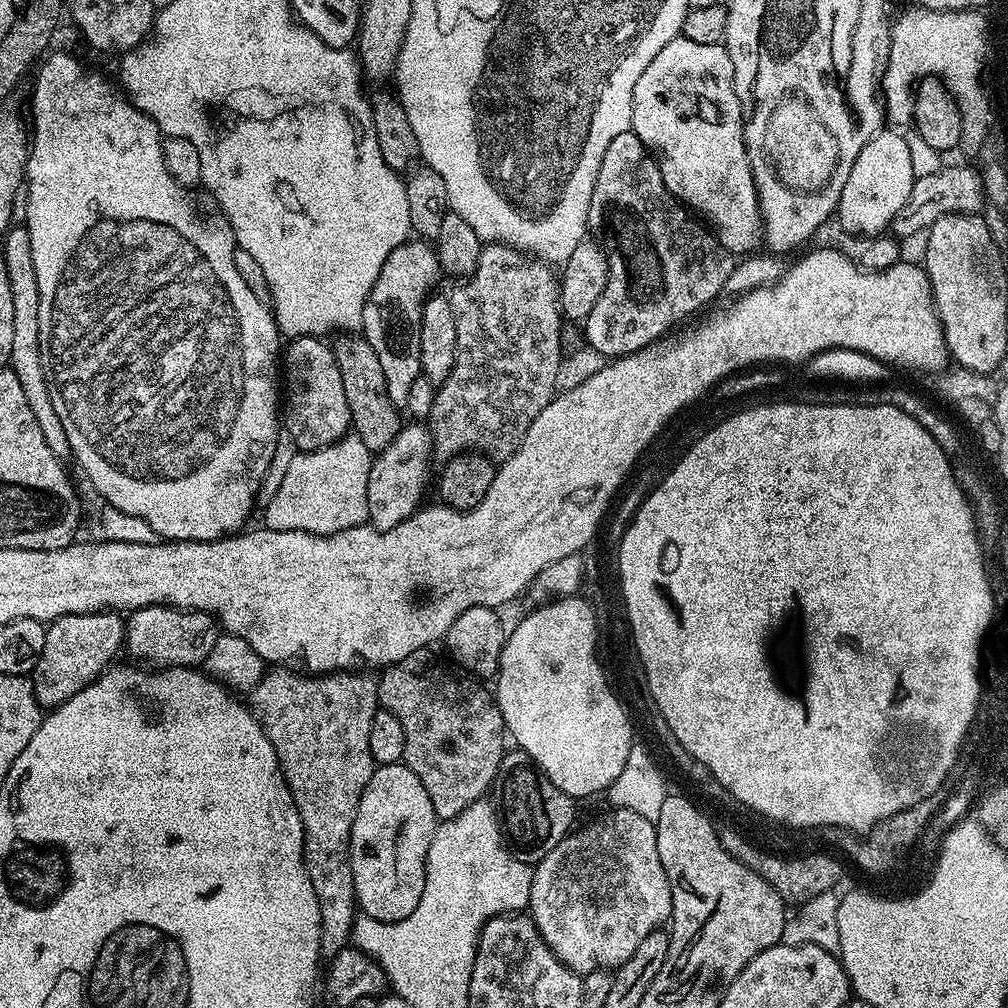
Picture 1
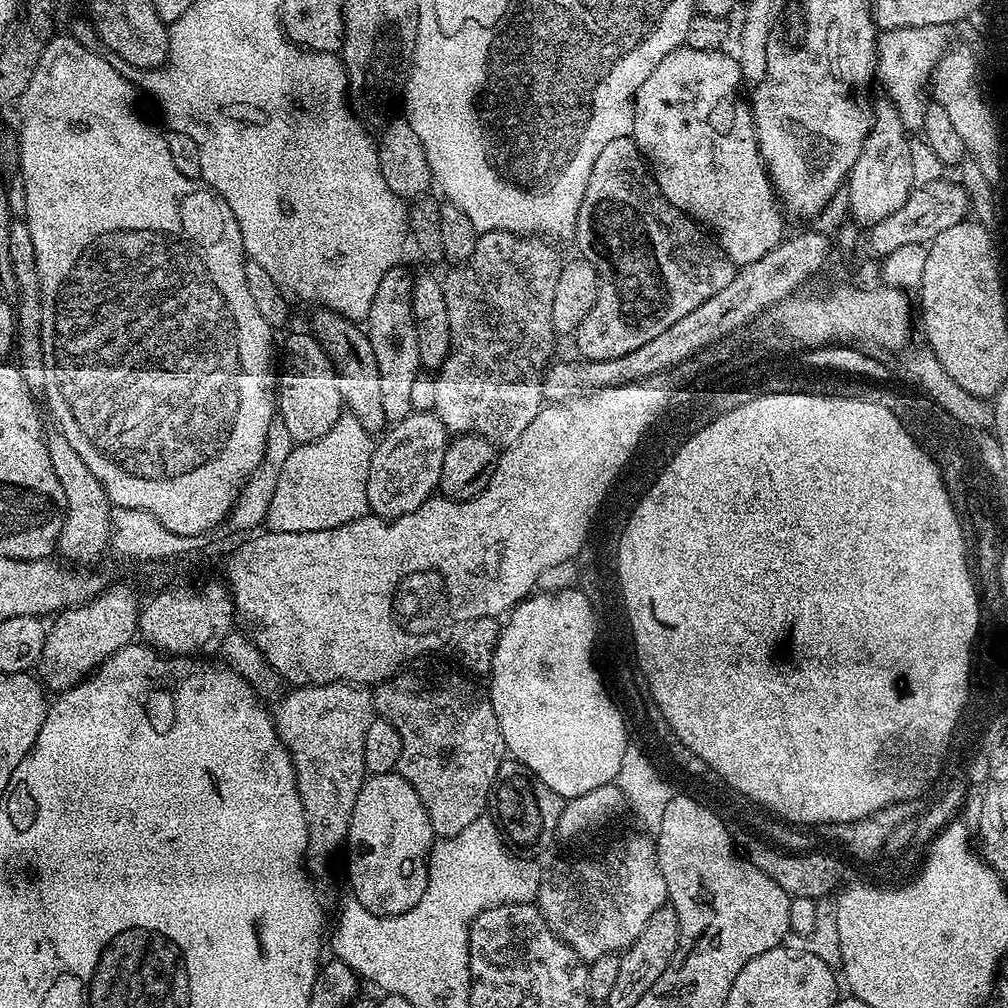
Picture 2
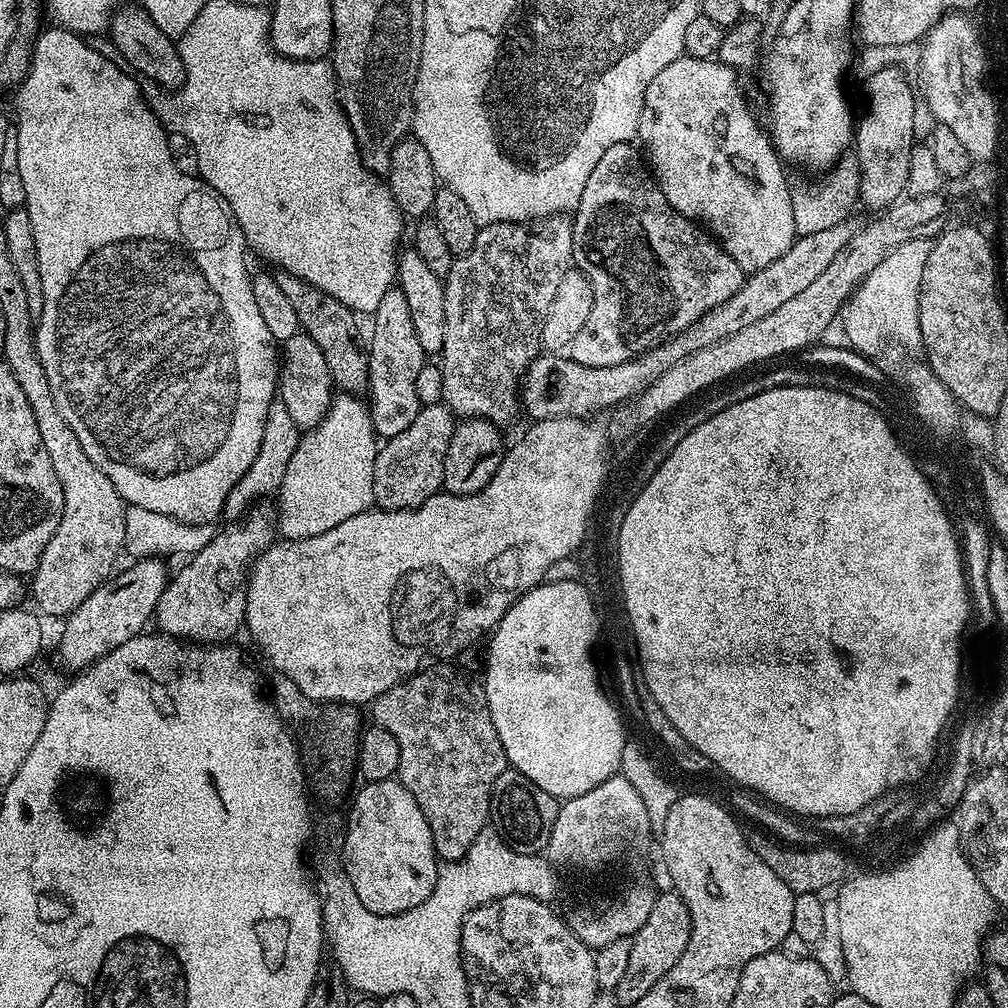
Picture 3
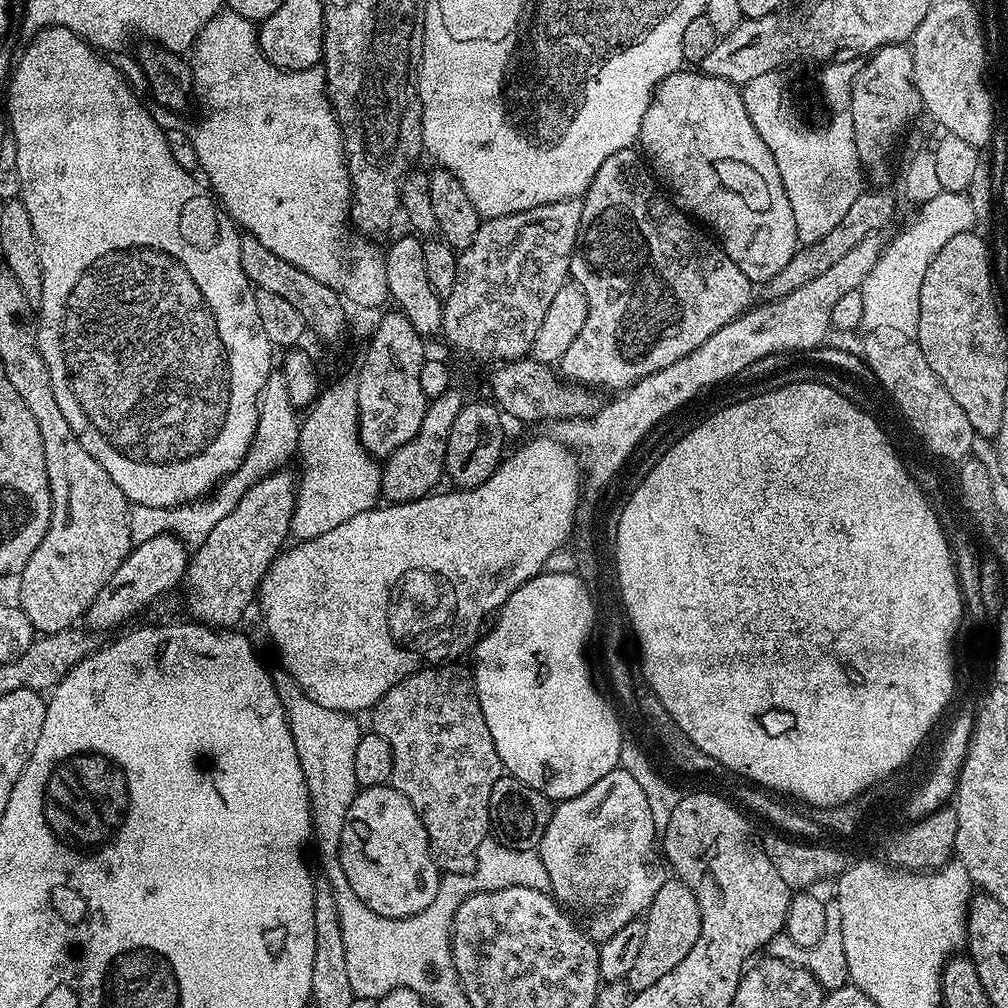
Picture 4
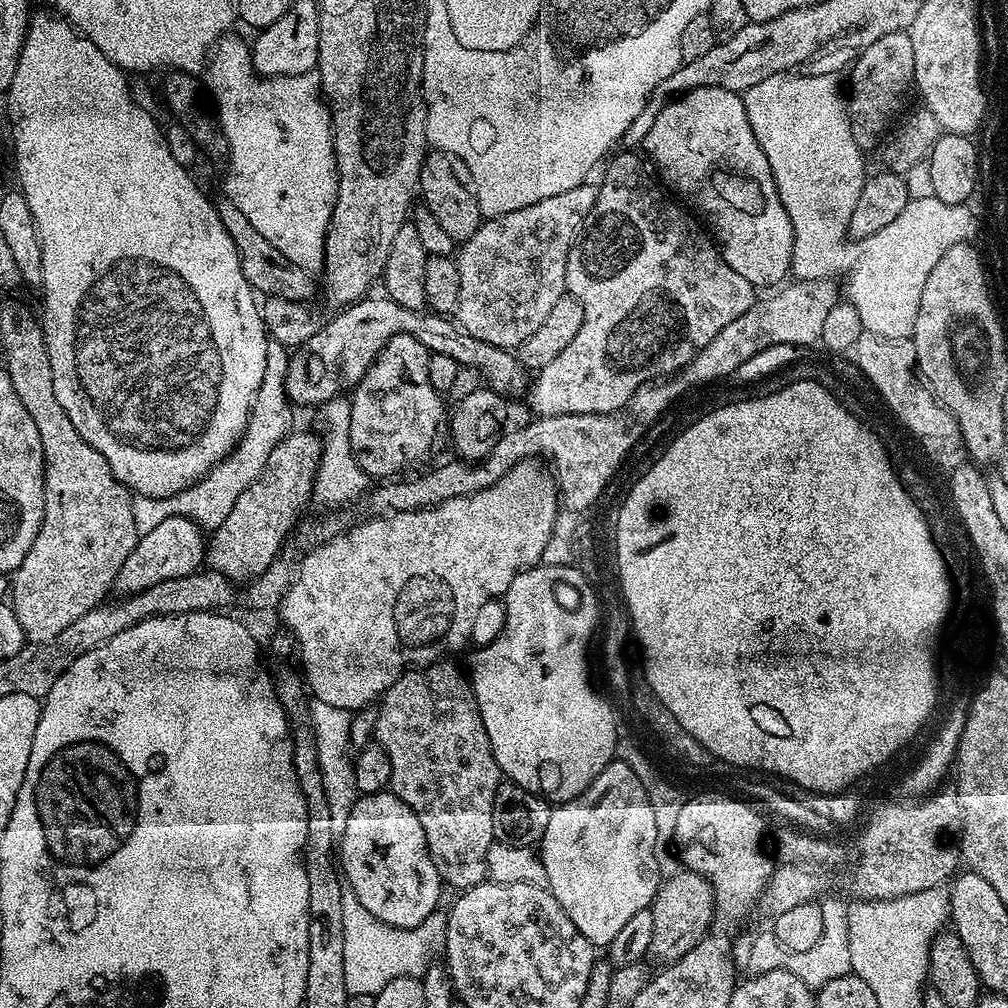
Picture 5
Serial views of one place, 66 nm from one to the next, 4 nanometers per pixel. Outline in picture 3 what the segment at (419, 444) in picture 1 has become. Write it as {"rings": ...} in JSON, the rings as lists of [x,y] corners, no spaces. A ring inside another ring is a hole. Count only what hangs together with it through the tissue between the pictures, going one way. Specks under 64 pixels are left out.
{"rings":[[[426,404],[420,413],[402,430],[402,434],[387,437],[379,445],[374,462],[375,507],[385,512],[417,508],[426,498],[436,495],[444,486],[446,446],[454,434],[457,417],[447,404]]]}

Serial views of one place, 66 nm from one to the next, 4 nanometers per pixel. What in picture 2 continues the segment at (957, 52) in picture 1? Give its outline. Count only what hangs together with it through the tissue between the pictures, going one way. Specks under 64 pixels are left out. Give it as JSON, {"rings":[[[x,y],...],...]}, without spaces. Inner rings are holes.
{"rings":[[[931,24],[924,27],[902,27],[883,31],[877,37],[876,82],[884,90],[889,103],[898,110],[903,128],[910,134],[921,133],[924,129],[925,110],[928,96],[925,90],[931,81],[932,72],[949,45],[950,32],[947,25]]]}

